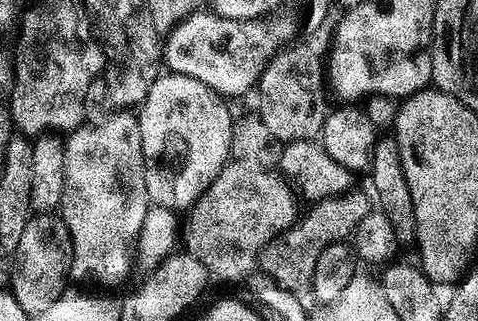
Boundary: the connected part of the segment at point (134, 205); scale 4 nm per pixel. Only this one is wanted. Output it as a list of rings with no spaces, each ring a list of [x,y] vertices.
[[[132,112],[116,113],[97,124],[86,124],[73,130],[64,138],[63,144],[65,182],[59,215],[65,221],[73,248],[69,258],[69,277],[77,281],[117,285],[133,269],[133,253],[151,204],[145,182],[141,122]]]

